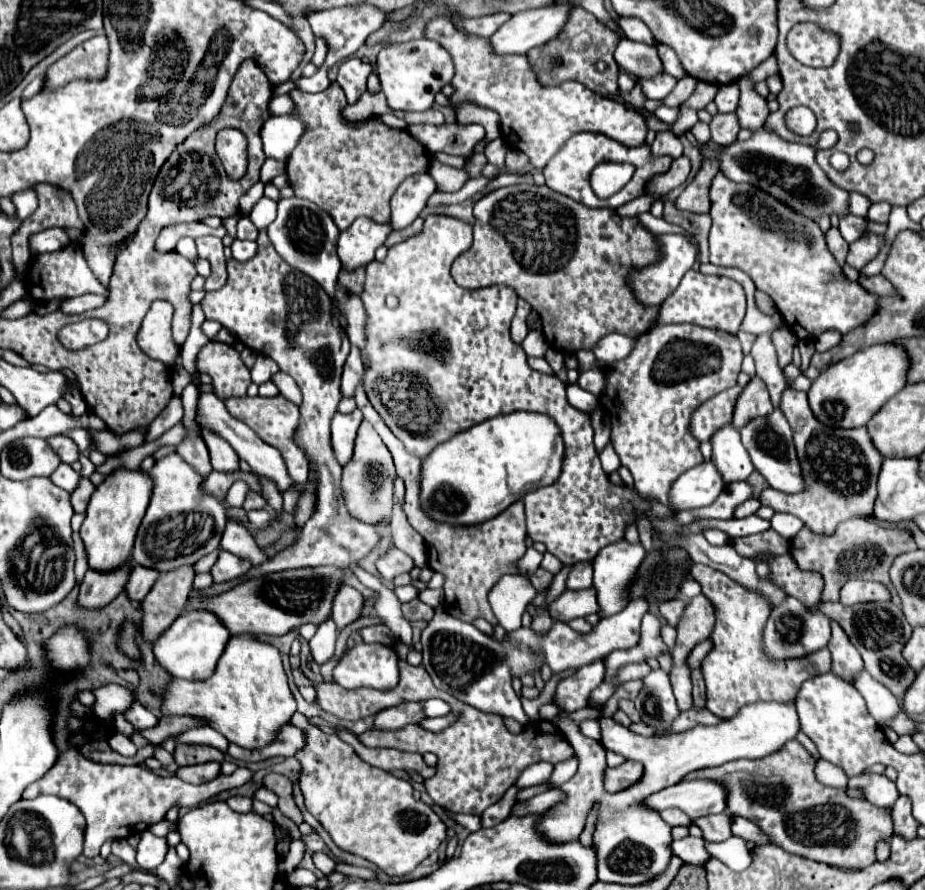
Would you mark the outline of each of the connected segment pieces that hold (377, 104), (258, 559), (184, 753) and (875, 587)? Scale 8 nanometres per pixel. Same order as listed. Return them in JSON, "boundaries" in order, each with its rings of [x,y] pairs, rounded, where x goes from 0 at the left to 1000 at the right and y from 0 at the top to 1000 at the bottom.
{"boundaries":[[[[396,102],[383,118],[374,118],[370,122],[370,131],[374,131],[376,136],[391,136],[400,131],[411,131],[415,127],[424,127],[424,122],[417,118],[417,109],[413,109],[413,102]]],[[[246,585],[244,597],[240,601],[240,610],[238,615],[242,619],[249,619],[262,628],[270,628],[272,635],[281,635],[283,630],[288,630],[290,626],[281,619],[281,615],[275,610],[272,601],[268,599],[266,592],[257,590],[255,585]]],[[[190,837],[188,855],[192,860],[214,860],[214,857],[225,857],[225,855],[240,857],[242,846],[223,837]]],[[[917,653],[908,664],[910,680],[928,680],[943,675],[960,675],[962,666],[956,657],[943,653]]]]}

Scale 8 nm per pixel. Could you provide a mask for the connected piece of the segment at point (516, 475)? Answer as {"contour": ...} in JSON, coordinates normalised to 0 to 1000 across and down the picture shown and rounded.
{"contour":[[[558,462],[532,469],[474,500],[456,522],[456,572],[469,585],[515,590],[541,579],[569,554],[597,545],[608,531],[610,496],[599,471]]]}

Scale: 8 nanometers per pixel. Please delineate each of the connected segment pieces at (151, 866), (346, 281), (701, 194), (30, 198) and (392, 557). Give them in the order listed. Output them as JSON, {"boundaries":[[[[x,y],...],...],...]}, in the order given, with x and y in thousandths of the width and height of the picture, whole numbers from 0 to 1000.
{"boundaries":[[[[156,934],[151,940],[151,947],[147,952],[147,970],[154,976],[166,979],[182,958],[182,945],[175,940],[164,938],[162,934]]],[[[385,302],[383,307],[368,307],[365,320],[378,331],[389,331],[394,325],[394,302]]],[[[761,181],[755,197],[744,206],[744,210],[729,226],[731,235],[746,237],[746,239],[765,239],[768,237],[765,210],[774,194],[776,194],[776,190],[772,190],[772,185],[768,185],[768,181]]],[[[35,212],[22,215],[13,221],[15,221],[17,243],[22,244],[22,246],[32,244],[39,237],[39,233],[41,233],[41,221],[39,221],[39,215]]],[[[422,615],[406,630],[406,639],[411,642],[413,651],[417,651],[417,653],[424,653],[432,644],[441,644],[445,637],[448,637],[448,630],[428,615]]]]}

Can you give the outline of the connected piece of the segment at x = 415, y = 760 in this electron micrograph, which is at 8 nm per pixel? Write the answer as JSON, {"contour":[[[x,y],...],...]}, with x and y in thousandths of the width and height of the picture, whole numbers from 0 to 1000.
{"contour":[[[363,817],[363,826],[378,835],[387,846],[389,851],[404,860],[404,862],[411,862],[415,866],[450,866],[452,871],[456,871],[456,875],[463,875],[469,871],[469,862],[463,862],[458,860],[456,855],[456,848],[452,846],[432,846],[428,842],[400,842],[400,839],[394,839],[378,821],[370,819],[370,817]]]}

